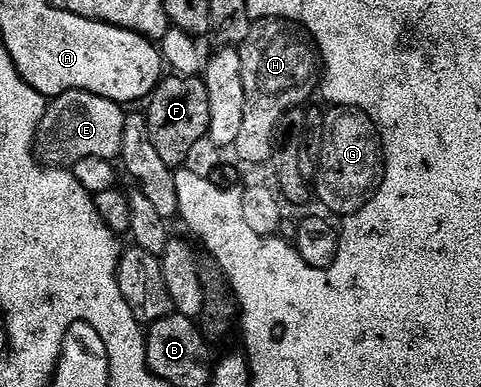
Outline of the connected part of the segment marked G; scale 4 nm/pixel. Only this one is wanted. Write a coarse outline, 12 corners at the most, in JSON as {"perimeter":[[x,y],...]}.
{"perimeter":[[332,112],[315,197],[344,219],[383,176],[377,124]]}

